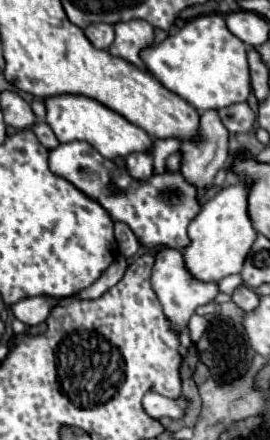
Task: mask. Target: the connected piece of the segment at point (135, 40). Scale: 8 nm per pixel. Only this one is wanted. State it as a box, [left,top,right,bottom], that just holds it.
[109,21,155,69]

